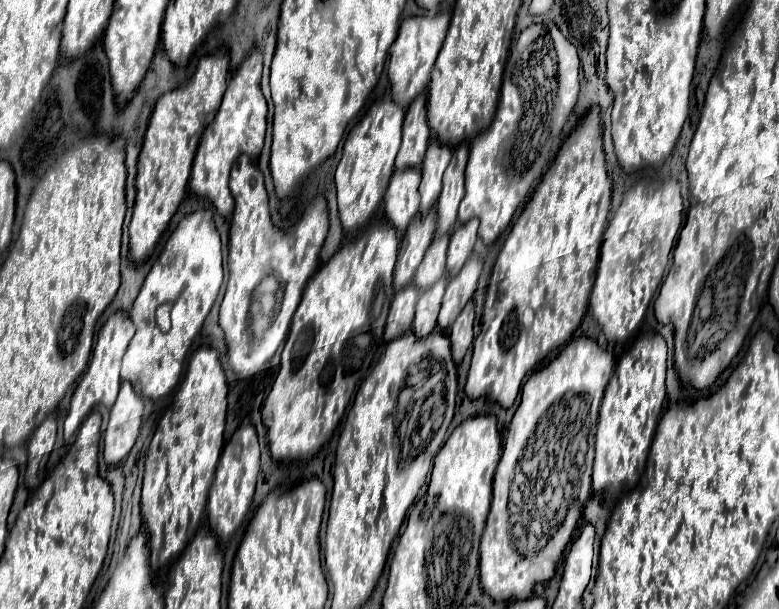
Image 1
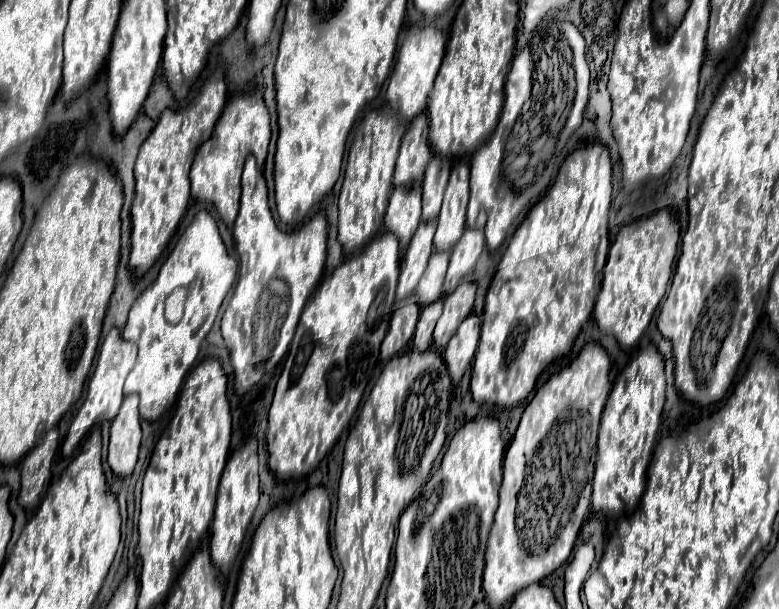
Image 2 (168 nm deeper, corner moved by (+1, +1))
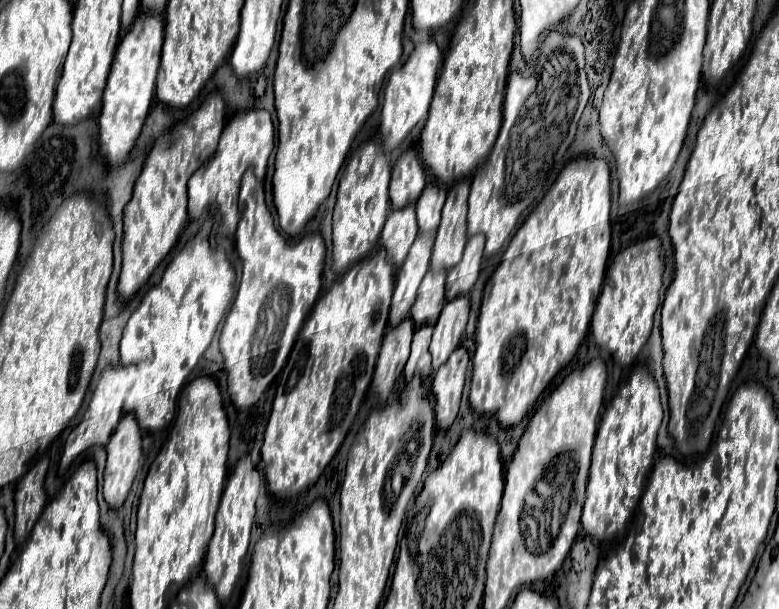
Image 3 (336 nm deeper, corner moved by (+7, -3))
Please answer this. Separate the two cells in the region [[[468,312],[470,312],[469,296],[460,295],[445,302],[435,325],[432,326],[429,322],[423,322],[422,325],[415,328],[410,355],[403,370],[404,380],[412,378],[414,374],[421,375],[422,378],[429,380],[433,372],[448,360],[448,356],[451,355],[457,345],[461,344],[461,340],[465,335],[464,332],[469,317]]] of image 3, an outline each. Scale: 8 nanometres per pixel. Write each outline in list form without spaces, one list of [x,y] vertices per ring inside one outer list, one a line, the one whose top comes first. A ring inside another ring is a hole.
[[[460,295],[445,305],[433,325],[433,335],[429,345],[433,372],[438,370],[452,351],[461,344],[465,335],[470,312],[469,296]]]
[[[423,322],[422,325],[415,328],[410,355],[403,370],[404,380],[412,378],[414,374],[421,375],[426,380],[431,378],[433,367],[431,365],[429,345],[432,335],[433,326],[429,322]]]

